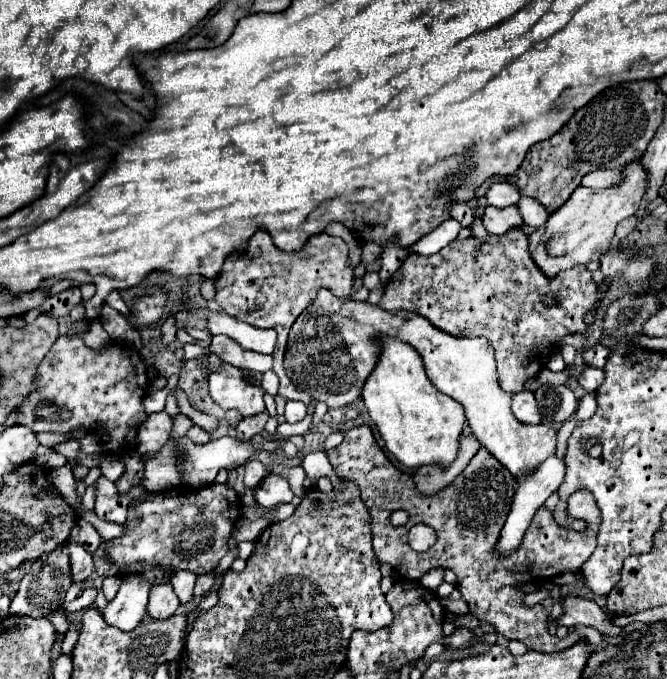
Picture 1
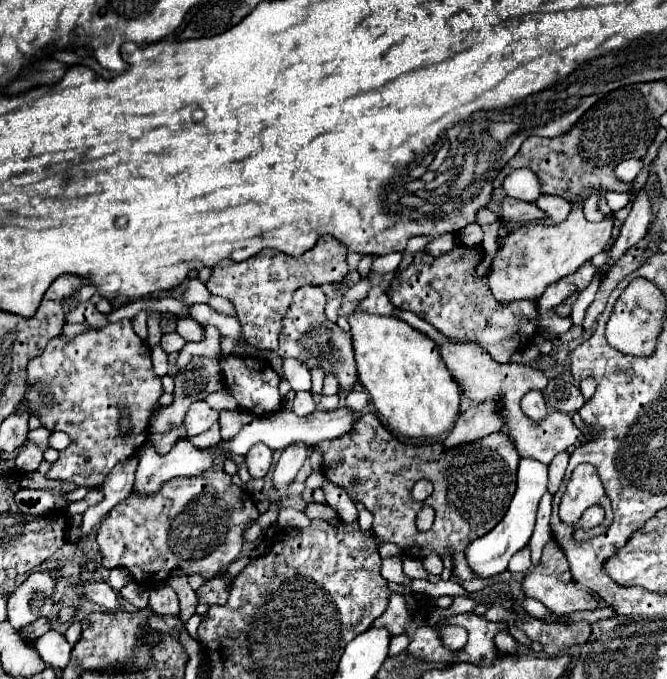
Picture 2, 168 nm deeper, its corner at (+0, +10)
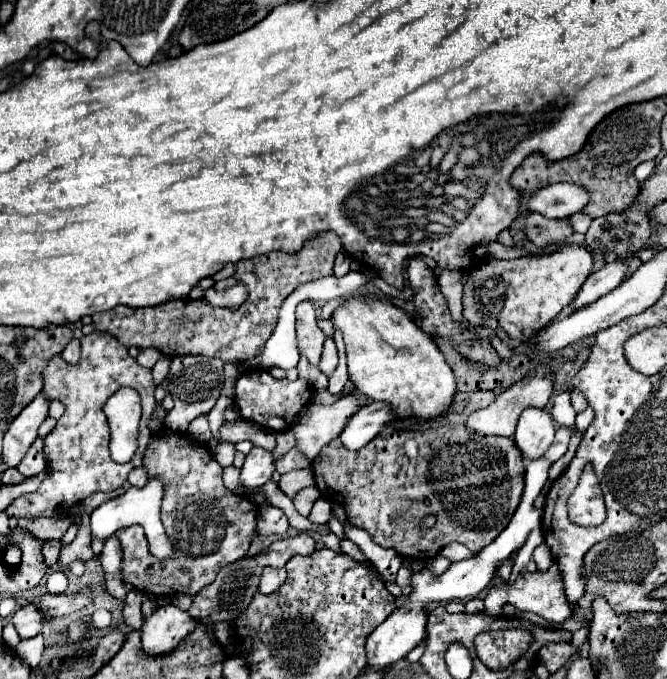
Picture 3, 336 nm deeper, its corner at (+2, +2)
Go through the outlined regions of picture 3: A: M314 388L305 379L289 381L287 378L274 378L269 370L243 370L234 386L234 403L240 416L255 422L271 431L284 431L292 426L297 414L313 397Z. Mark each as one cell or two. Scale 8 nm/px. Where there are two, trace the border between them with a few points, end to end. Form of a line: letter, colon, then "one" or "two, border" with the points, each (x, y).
A: one

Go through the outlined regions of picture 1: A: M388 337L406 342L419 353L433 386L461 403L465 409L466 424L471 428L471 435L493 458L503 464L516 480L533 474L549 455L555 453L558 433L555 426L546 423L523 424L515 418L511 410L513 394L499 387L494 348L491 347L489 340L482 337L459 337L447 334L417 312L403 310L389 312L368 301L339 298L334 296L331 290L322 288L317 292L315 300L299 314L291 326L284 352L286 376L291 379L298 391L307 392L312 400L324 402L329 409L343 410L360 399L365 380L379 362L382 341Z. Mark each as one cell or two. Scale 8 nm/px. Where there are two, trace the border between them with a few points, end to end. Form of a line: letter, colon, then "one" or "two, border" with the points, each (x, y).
A: one

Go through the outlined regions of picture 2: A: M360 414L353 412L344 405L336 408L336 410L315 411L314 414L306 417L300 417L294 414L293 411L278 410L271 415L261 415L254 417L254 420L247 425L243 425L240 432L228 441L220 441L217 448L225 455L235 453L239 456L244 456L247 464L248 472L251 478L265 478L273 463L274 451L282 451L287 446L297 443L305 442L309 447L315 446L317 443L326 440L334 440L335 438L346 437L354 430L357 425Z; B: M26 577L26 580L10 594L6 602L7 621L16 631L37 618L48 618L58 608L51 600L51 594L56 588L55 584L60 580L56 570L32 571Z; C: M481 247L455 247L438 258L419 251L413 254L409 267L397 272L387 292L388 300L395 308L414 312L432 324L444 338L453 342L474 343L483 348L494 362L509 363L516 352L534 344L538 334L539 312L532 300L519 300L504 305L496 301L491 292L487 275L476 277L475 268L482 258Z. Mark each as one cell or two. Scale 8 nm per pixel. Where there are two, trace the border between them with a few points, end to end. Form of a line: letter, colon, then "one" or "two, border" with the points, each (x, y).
A: two, border (273, 451), (266, 444), (257, 442), (244, 457)
B: one
C: one

